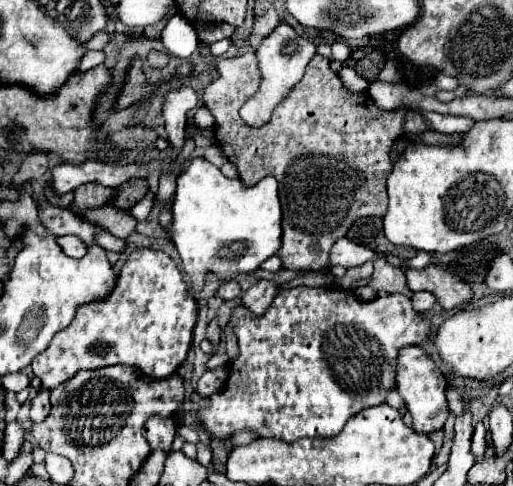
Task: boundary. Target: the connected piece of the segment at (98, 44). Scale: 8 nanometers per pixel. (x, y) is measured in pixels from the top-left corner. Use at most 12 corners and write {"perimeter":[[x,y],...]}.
{"perimeter":[[109,32],[95,34],[87,50],[103,50],[111,38]]}

